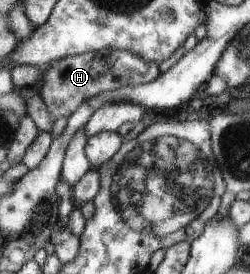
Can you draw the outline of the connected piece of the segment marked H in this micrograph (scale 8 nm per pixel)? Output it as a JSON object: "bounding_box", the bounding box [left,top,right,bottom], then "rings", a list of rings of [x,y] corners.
{"bounding_box":[39,47,184,122],"rings":[[[178,47],[168,59],[158,63],[144,61],[142,57],[138,57],[130,51],[108,48],[92,53],[67,56],[56,61],[52,67],[46,68],[44,83],[40,87],[39,95],[48,107],[50,121],[54,122],[58,117],[68,117],[82,103],[82,99],[86,101],[92,95],[118,89],[124,85],[146,84],[154,81],[158,75],[170,69],[184,53],[184,49]]]}

